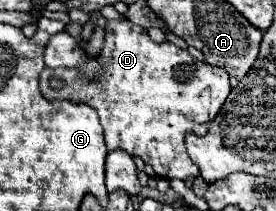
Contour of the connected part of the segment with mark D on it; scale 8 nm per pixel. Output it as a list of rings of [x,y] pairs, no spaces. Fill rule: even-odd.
[[[108,21],[106,25],[106,39],[104,47],[98,55],[90,55],[88,65],[84,69],[44,69],[40,75],[40,89],[48,99],[72,99],[80,103],[92,105],[98,115],[100,123],[104,127],[106,135],[106,147],[108,151],[124,149],[130,155],[138,155],[144,159],[144,163],[150,163],[154,167],[154,173],[164,179],[182,179],[198,177],[198,167],[192,163],[192,159],[186,153],[184,135],[188,131],[194,131],[196,135],[204,135],[208,131],[210,121],[220,111],[222,103],[226,101],[232,85],[230,75],[222,67],[208,65],[204,61],[194,59],[186,49],[180,49],[178,45],[164,41],[156,43],[150,39],[146,29],[140,29],[140,25],[132,25],[132,21]],[[58,77],[62,79],[62,87],[54,89],[50,85],[50,79]]]

